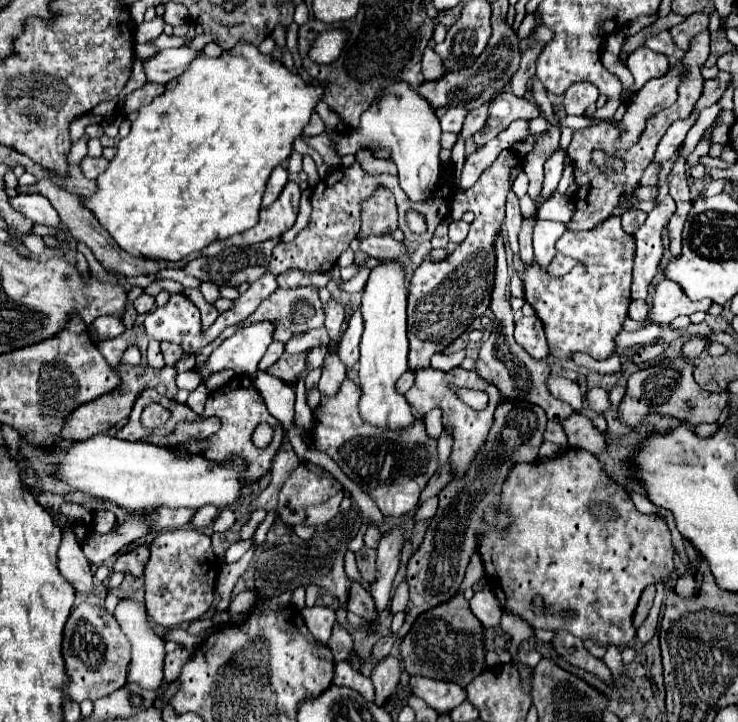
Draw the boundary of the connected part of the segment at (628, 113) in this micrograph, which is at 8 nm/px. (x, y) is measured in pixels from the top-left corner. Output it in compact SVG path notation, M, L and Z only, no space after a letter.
M677 61L665 77L651 79L641 87L641 91L637 91L621 119L621 133L615 149L629 149L631 145L635 145L645 131L647 119L675 103L679 87L679 67L681 61Z

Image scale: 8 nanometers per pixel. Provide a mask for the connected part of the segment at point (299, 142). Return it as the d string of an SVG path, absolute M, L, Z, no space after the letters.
M303 135L299 136L294 141L293 149L295 149L298 153L302 154L303 156L311 156L317 165L321 165L321 163L323 163L323 159L320 157L319 153L307 145Z

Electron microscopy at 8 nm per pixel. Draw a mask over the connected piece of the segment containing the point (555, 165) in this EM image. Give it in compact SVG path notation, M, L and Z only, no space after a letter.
M557 149L551 159L547 159L547 163L545 163L545 181L543 181L541 195L535 203L535 209L539 209L553 195L553 191L557 189L557 183L559 183L561 173L563 173L563 159L565 159L565 153L561 149Z

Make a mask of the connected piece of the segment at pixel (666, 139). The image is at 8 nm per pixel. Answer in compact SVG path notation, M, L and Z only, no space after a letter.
M692 110L685 120L674 121L667 129L655 151L655 161L665 161L679 149L688 132L688 126L695 124L699 113Z

